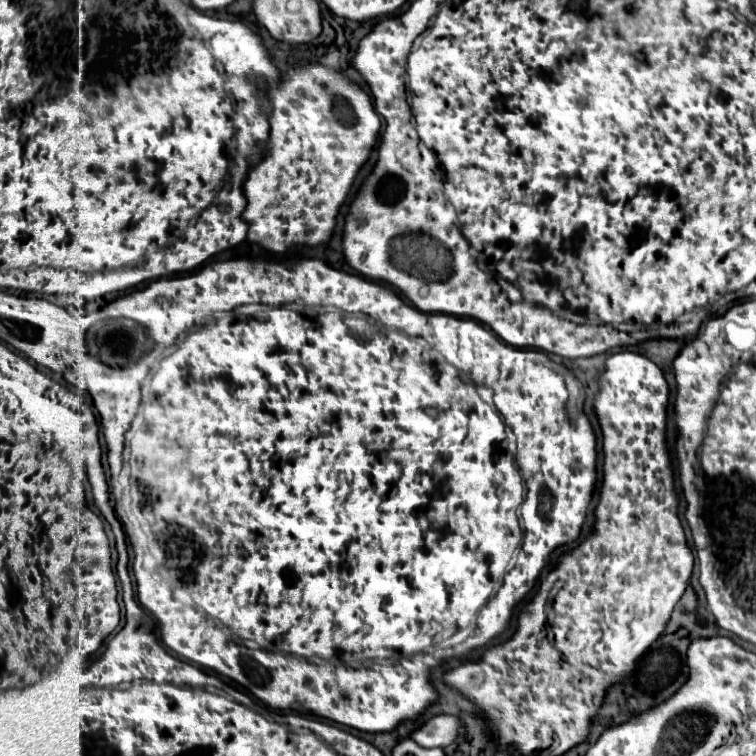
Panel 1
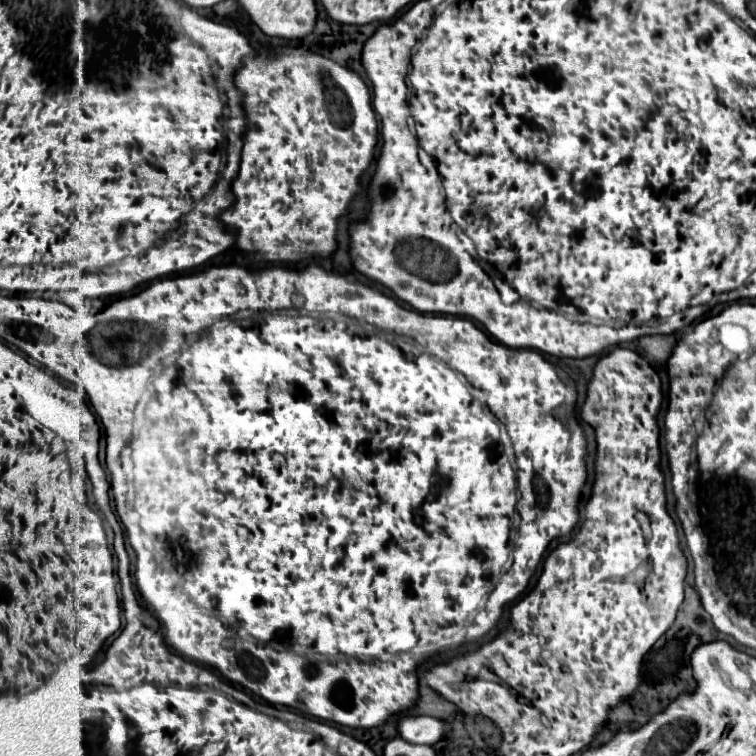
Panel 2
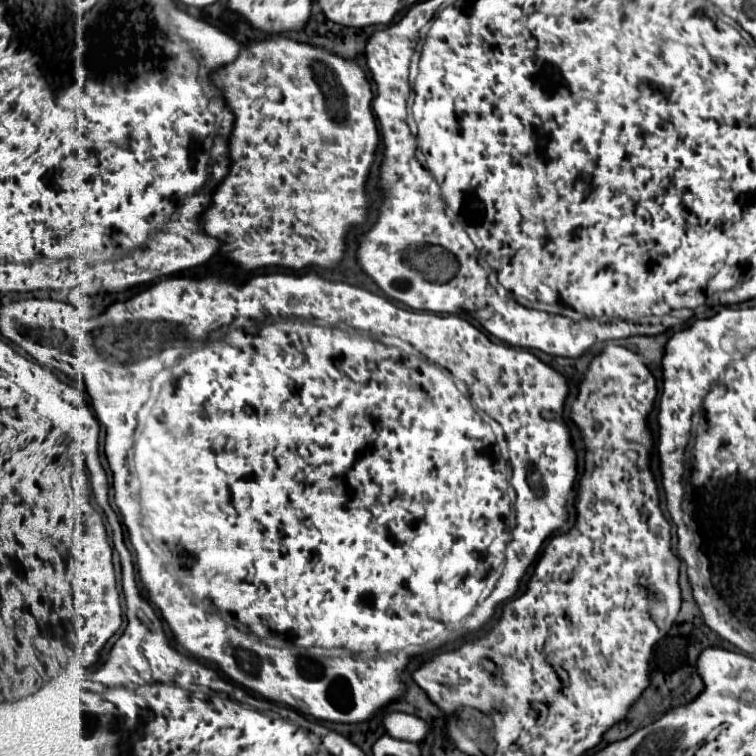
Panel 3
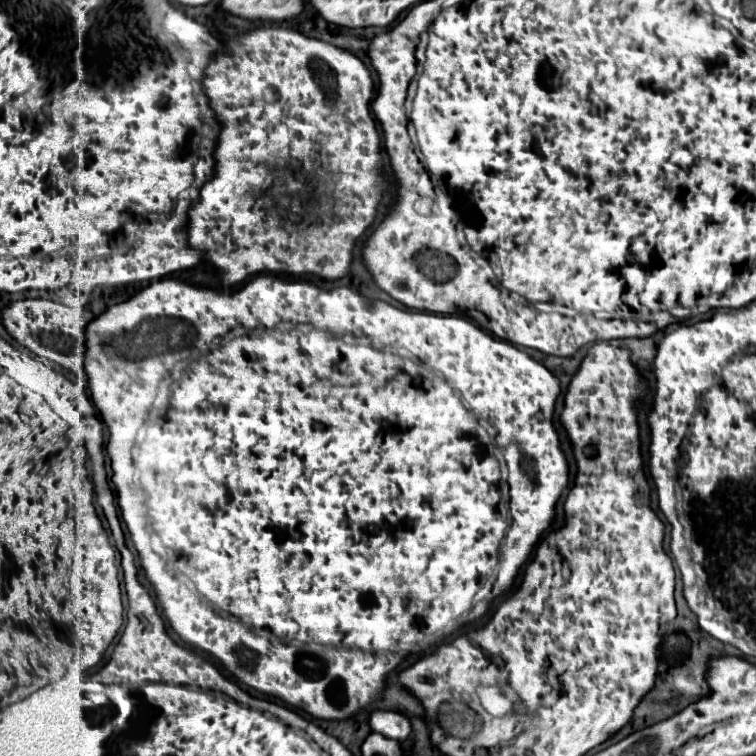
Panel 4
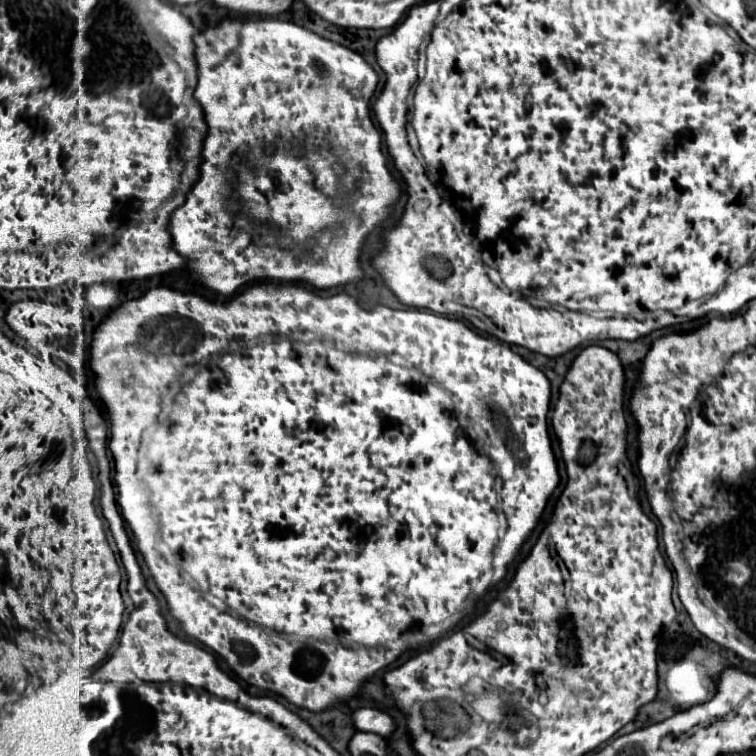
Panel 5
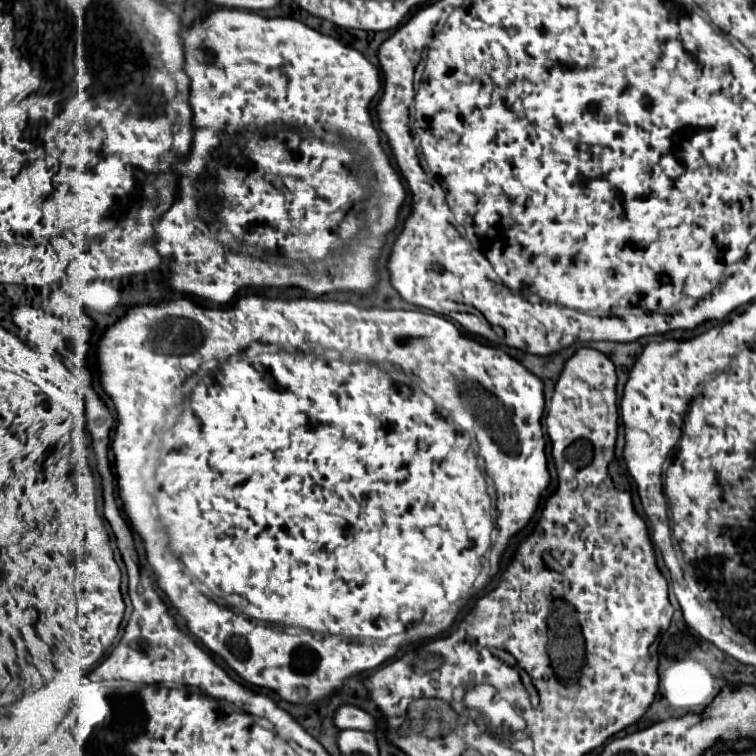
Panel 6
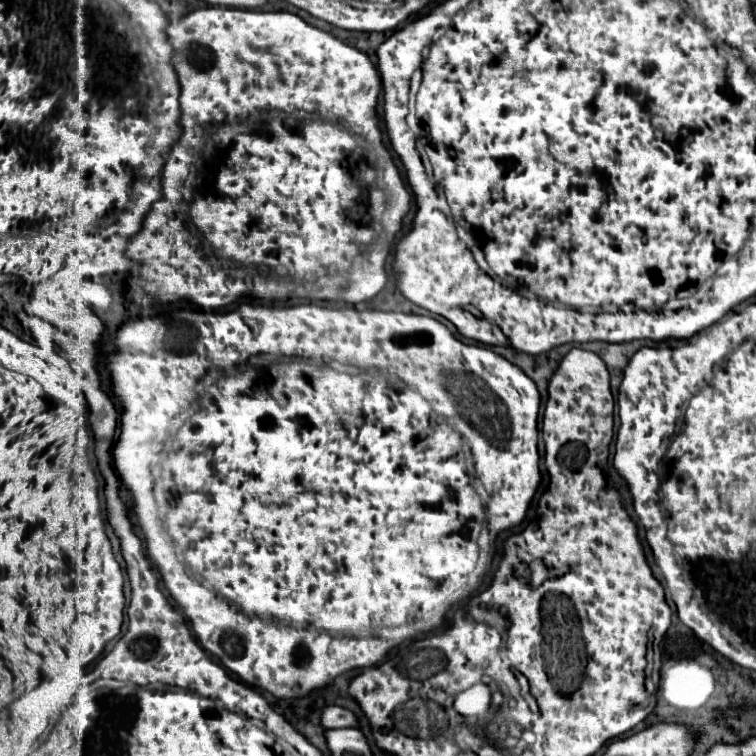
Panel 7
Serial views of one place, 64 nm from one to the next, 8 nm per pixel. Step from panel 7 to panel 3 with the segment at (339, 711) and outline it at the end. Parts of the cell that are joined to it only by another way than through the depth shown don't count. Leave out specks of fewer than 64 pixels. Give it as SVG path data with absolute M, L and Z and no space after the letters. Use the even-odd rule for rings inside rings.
M386 712L382 716L382 728L388 736L406 742L420 742L428 732L424 720L404 712Z

